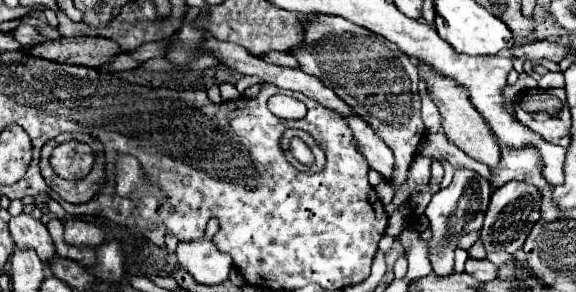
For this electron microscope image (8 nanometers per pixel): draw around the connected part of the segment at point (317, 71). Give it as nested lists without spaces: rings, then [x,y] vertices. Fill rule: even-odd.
[[[311,16],[303,22],[303,26],[305,44],[293,52],[299,68],[333,88],[333,92],[345,100],[393,150],[395,172],[391,176],[391,184],[397,190],[405,182],[409,164],[413,162],[425,136],[421,96],[417,92],[407,92],[409,84],[419,82],[415,62],[383,36],[377,36],[339,16]]]

